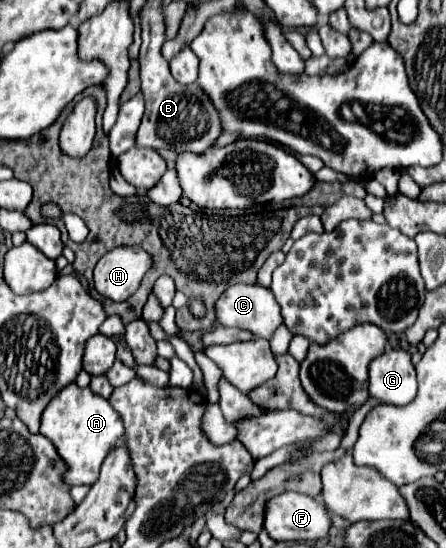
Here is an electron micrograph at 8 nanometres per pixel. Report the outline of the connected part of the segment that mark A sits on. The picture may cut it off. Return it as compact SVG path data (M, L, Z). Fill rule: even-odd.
M70 383L62 387L56 395L54 401L48 403L48 407L42 413L42 423L40 423L40 433L50 437L54 441L58 453L68 465L66 483L68 485L92 485L98 479L100 465L108 451L112 449L114 441L124 433L122 419L118 413L110 407L108 399L96 395L90 391L90 387L78 387L76 383Z

